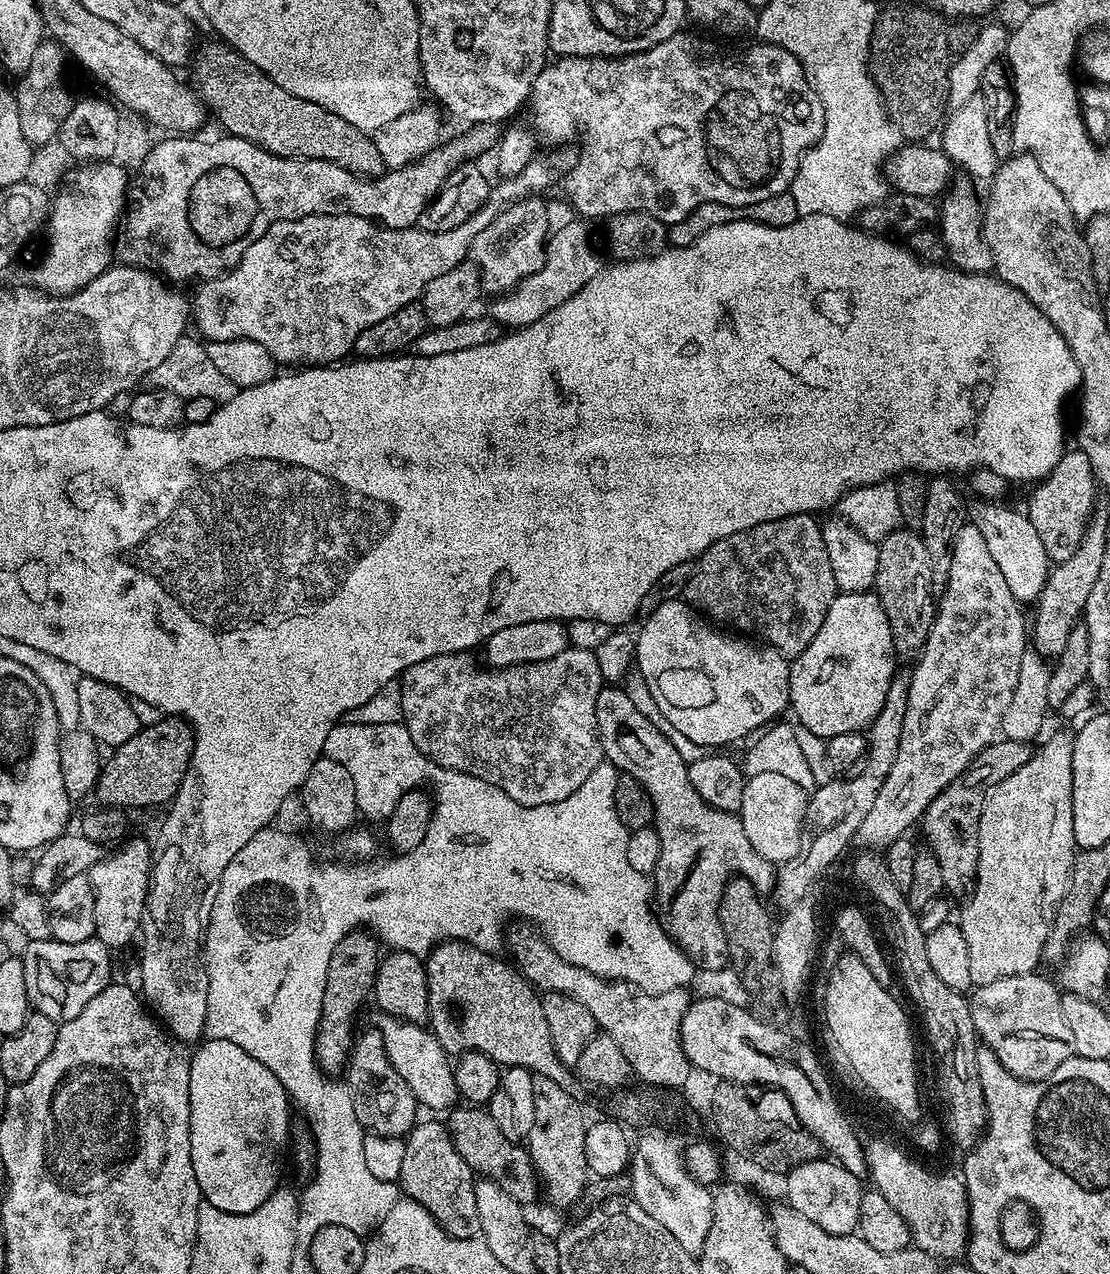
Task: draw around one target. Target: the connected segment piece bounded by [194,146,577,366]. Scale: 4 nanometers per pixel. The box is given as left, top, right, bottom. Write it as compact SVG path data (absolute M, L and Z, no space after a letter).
M572 146L552 150L549 156L537 154L532 157L530 166L526 166L526 170L522 170L522 174L517 176L505 176L499 182L500 185L493 187L488 194L488 201L480 209L470 217L466 222L462 222L462 226L454 226L445 232L427 232L419 226L415 228L386 228L382 224L376 223L375 220L367 220L361 216L354 214L326 214L325 216L303 216L300 220L283 220L282 222L274 222L274 226L270 226L270 230L266 230L266 234L262 234L262 238L258 238L258 242L254 242L254 246L250 246L242 254L240 261L232 267L229 272L223 276L216 276L212 280L203 281L199 285L200 289L196 292L196 316L194 312L194 324L196 320L196 328L201 332L199 335L205 341L210 340L249 340L250 342L258 342L261 346L266 346L266 350L270 350L270 354L281 365L292 364L288 366L332 366L337 362L343 361L347 352L351 353L356 346L358 334L362 334L362 330L366 330L366 326L374 326L374 322L382 322L382 318L390 318L390 314L394 314L394 310L402 310L402 306L407 304L417 303L421 299L423 292L427 288L427 283L433 281L438 275L447 272L458 266L459 263L469 259L472 243L474 238L478 238L478 234L482 234L482 230L486 230L486 226L490 226L490 222L494 222L503 208L510 207L514 202L524 200L528 196L544 194L544 191L557 180L561 174L567 173L570 168L570 160L575 159L577 149Z

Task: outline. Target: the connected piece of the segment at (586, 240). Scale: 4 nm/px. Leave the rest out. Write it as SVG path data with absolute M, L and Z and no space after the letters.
M575 219L566 221L557 232L555 229L549 235L542 270L527 276L511 292L497 295L493 299L496 301L492 304L492 312L490 311L491 319L508 330L525 328L527 324L538 322L538 318L550 314L550 310L562 306L562 302L578 294L582 286L590 282L590 278L600 273L602 261L592 245L592 236L584 225L587 223L583 219Z

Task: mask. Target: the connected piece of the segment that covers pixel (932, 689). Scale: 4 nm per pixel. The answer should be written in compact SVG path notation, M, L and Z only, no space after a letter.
M960 524L953 538L952 552L949 581L939 593L930 634L918 653L920 661L910 672L912 681L898 756L894 758L894 766L890 766L890 774L886 774L886 782L882 782L882 790L878 790L874 806L870 806L870 814L862 818L862 826L856 831L855 843L864 844L860 846L868 850L887 849L903 837L907 828L923 817L930 802L938 798L943 788L950 786L958 774L968 769L973 758L997 739L1010 698L1014 698L1014 686L1018 686L1018 666L1022 666L1022 658L1030 644L1029 629L1024 629L1021 601L1010 594L1010 586L1006 586L1006 578L1002 578L1002 570L998 570L998 562L994 562L986 538L982 538L973 524Z

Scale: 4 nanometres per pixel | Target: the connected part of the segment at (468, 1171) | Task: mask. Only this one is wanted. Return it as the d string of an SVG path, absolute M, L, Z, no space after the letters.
M421 1119L404 1140L404 1157L399 1185L403 1195L418 1202L454 1240L474 1240L480 1236L478 1202L474 1198L477 1177L452 1141L447 1127L436 1120Z

